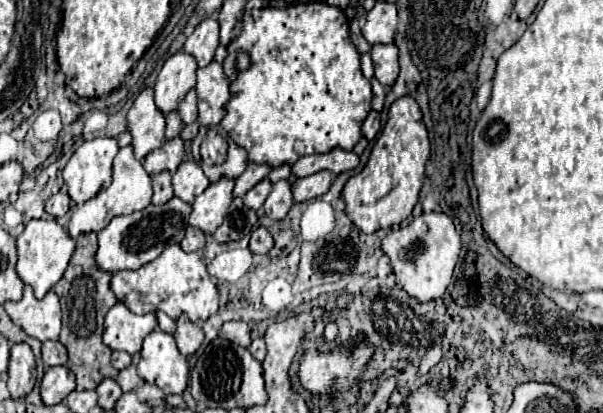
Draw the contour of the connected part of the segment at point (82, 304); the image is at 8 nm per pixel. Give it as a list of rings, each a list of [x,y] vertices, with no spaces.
[[[95,232],[79,234],[77,248],[69,260],[69,266],[63,278],[53,286],[55,294],[61,298],[63,308],[63,330],[59,342],[69,352],[67,368],[77,378],[77,390],[95,390],[103,378],[117,376],[117,370],[111,366],[111,348],[101,342],[103,318],[107,310],[117,302],[113,290],[109,288],[113,272],[97,268],[95,252],[97,252],[97,234]]]

